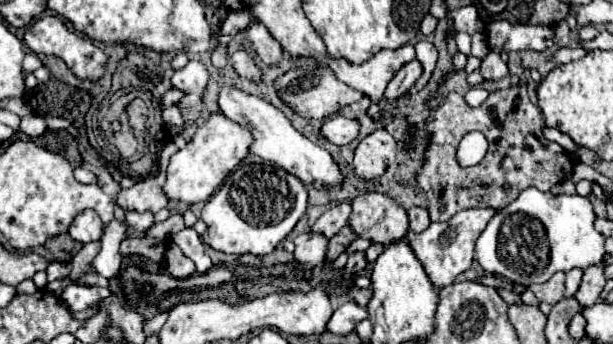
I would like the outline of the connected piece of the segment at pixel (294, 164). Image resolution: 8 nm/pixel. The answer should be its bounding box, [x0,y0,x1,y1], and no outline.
[218,85,342,189]

